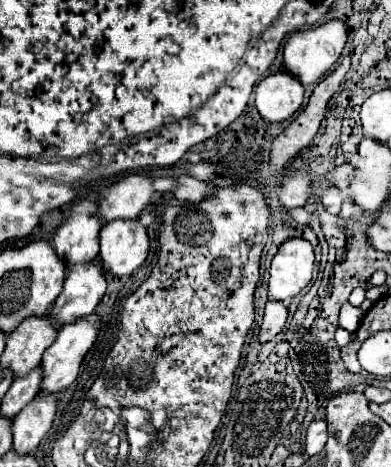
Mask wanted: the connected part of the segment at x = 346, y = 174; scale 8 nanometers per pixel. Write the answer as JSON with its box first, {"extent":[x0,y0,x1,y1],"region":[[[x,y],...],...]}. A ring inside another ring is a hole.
{"extent":[328,163,354,189],"region":[[[346,163],[346,165],[340,165],[340,167],[332,169],[332,171],[328,173],[328,179],[330,179],[330,183],[332,183],[334,187],[346,189],[346,187],[350,185],[350,181],[352,181],[352,171],[354,171],[354,167]]]}

